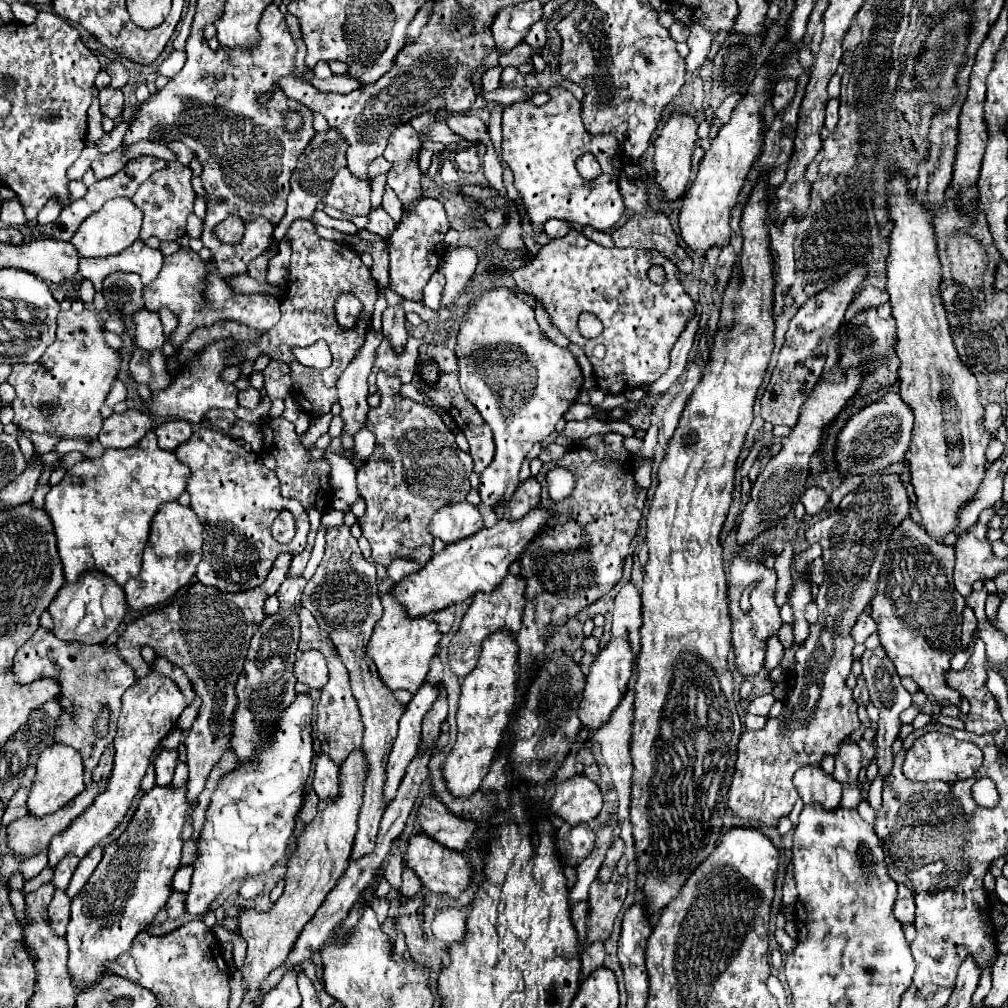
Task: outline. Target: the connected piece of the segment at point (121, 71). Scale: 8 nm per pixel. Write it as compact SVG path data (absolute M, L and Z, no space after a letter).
M118 65L118 67L110 67L110 69L106 69L108 73L110 73L110 77L112 77L112 87L116 87L116 89L122 89L124 85L126 85L126 81L128 81L128 71L122 67L122 65Z

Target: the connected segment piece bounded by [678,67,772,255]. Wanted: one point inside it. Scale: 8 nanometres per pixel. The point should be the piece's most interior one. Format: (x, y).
(704, 218)

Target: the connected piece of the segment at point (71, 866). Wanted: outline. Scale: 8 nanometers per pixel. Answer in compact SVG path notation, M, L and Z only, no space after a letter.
M66 855L66 857L56 865L52 883L54 883L58 889L66 889L66 887L68 887L70 879L72 879L72 873L74 873L74 869L76 869L76 865L78 865L78 861L80 861L80 859L78 859L76 855Z

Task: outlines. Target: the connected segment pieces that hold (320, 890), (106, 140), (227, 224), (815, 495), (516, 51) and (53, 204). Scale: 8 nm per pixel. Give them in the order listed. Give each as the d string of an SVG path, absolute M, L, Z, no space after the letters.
M364 749L352 751L340 765L340 793L334 801L320 801L314 821L310 821L304 831L296 837L296 849L286 859L286 887L284 895L274 903L268 913L256 913L254 909L240 909L238 931L248 943L248 955L244 961L242 977L246 979L250 991L244 1001L254 1003L254 993L258 993L258 981L268 977L272 969L286 961L298 933L314 917L316 909L322 905L326 895L332 891L336 881L348 867L348 859L354 845L354 835L358 831L358 811L362 807L362 795L366 785L368 761Z
M126 121L124 123L118 123L110 133L106 133L96 145L98 145L98 151L102 155L110 153L110 151L116 151L120 145L122 145L122 137L126 133Z
M228 217L226 221L222 221L216 227L216 237L220 241L226 241L226 243L240 241L242 233L244 233L244 225L242 225L242 221L238 221L238 217Z
M810 487L803 493L800 501L804 505L807 514L811 516L818 515L824 509L824 505L828 503L828 495L818 487Z
M522 43L522 45L510 49L508 53L504 53L504 55L500 57L500 65L502 65L502 67L510 67L510 65L512 65L512 67L520 67L520 65L526 63L532 55L534 55L534 51L532 51L526 43Z
M50 199L48 205L42 209L42 213L38 215L38 223L40 223L40 225L48 225L48 223L52 223L52 221L60 215L60 211L62 211L62 205L60 205L58 201Z

